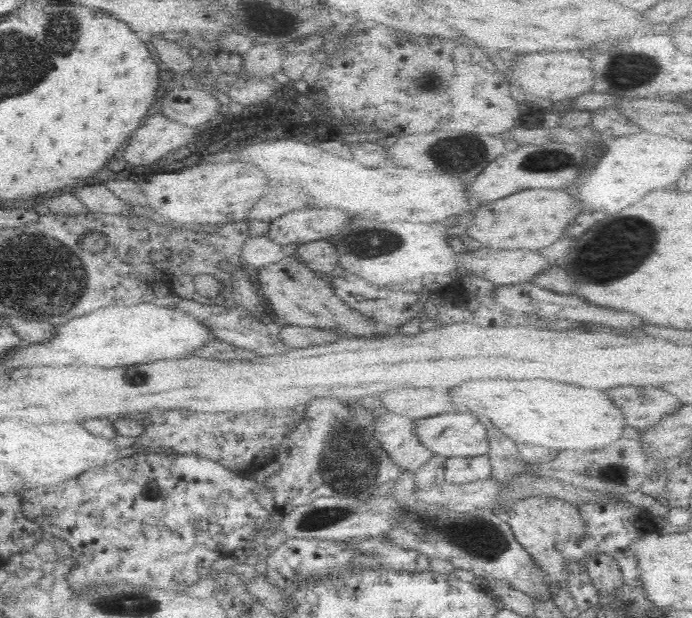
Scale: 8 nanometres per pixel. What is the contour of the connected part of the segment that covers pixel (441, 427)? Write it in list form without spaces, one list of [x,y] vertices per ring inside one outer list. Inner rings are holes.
[[[442,414],[442,416],[426,418],[426,420],[420,420],[417,429],[423,442],[428,445],[428,448],[432,448],[441,460],[454,456],[484,456],[490,452],[488,432],[486,432],[484,424],[482,422],[470,422],[468,416]]]

